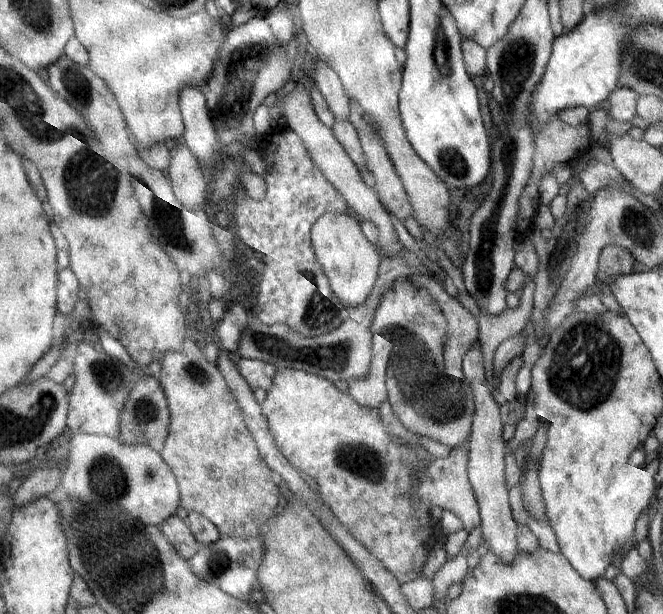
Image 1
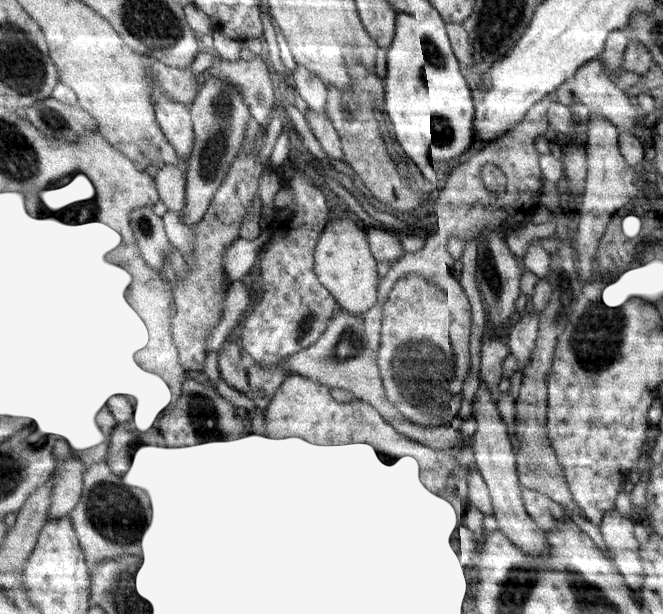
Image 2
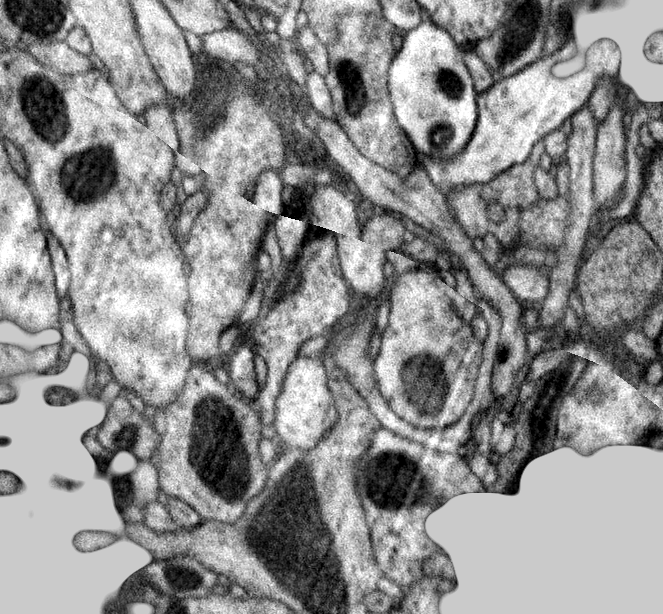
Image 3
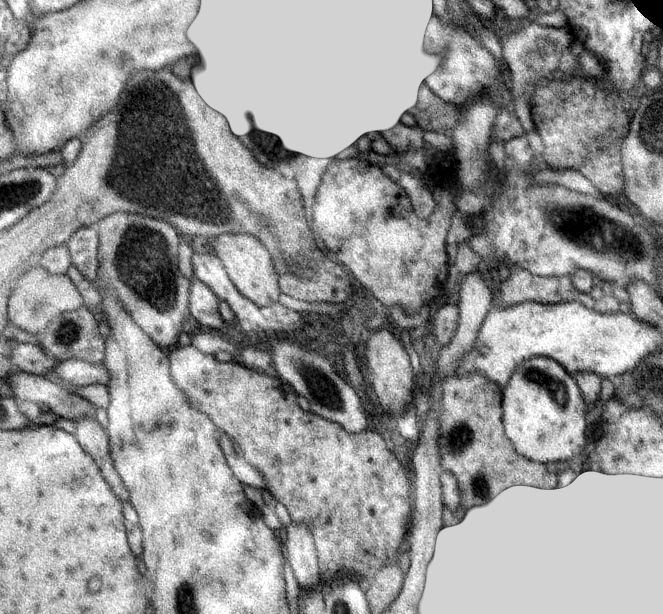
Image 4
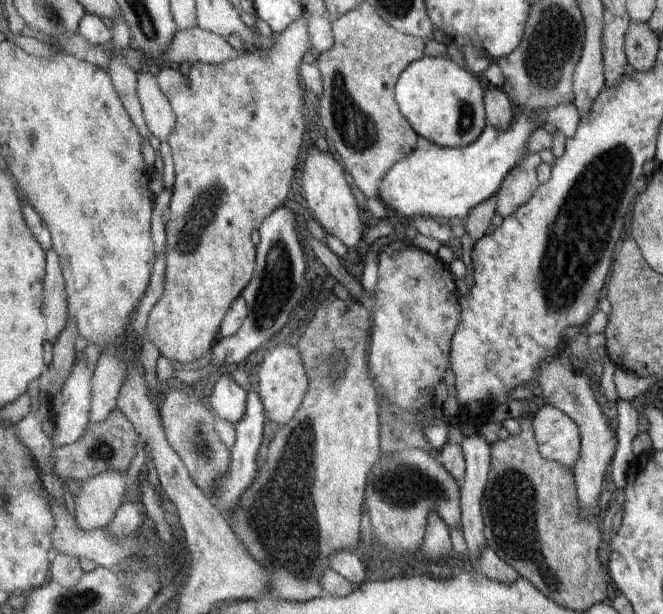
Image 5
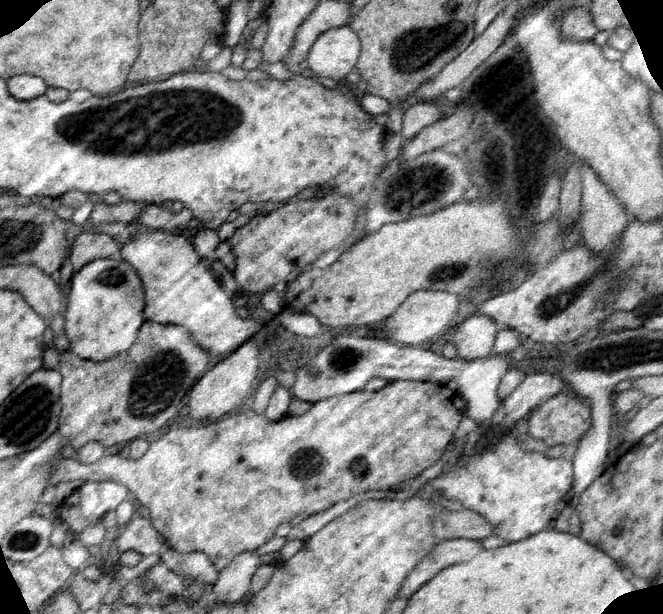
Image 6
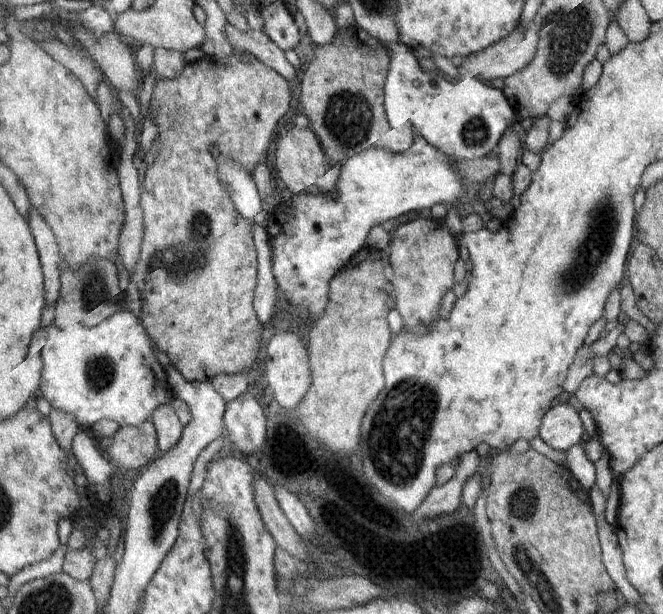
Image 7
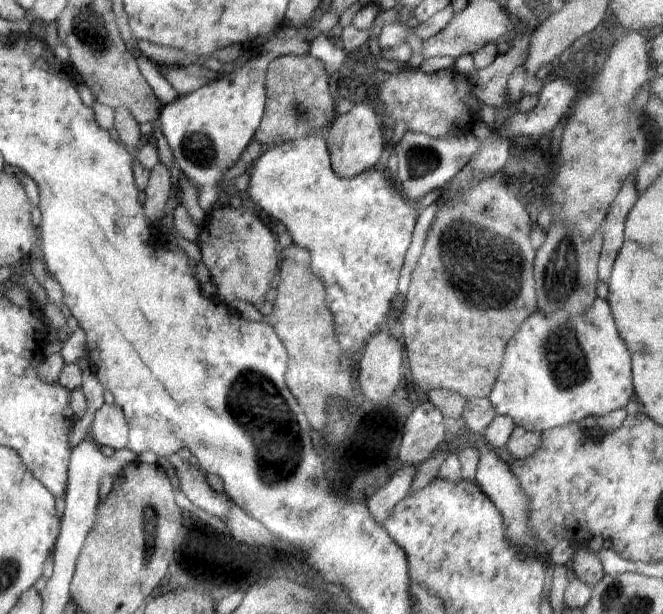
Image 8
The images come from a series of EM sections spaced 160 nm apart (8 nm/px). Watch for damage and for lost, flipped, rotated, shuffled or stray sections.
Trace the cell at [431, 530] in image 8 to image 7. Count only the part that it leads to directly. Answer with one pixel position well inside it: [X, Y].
[183, 591]

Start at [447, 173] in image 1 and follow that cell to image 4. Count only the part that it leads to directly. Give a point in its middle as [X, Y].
[544, 405]

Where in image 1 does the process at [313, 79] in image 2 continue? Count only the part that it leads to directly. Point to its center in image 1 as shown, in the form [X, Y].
[328, 81]

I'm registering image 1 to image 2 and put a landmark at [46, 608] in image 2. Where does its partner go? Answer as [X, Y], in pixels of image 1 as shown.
[27, 568]

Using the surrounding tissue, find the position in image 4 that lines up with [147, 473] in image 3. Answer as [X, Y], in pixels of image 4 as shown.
[78, 295]

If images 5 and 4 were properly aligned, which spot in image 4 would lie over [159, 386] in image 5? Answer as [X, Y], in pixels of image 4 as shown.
[144, 344]

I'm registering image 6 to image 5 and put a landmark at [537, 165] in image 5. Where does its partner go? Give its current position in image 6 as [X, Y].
[107, 198]

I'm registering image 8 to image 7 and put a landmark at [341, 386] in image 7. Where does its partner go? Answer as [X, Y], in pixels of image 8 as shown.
[329, 391]

